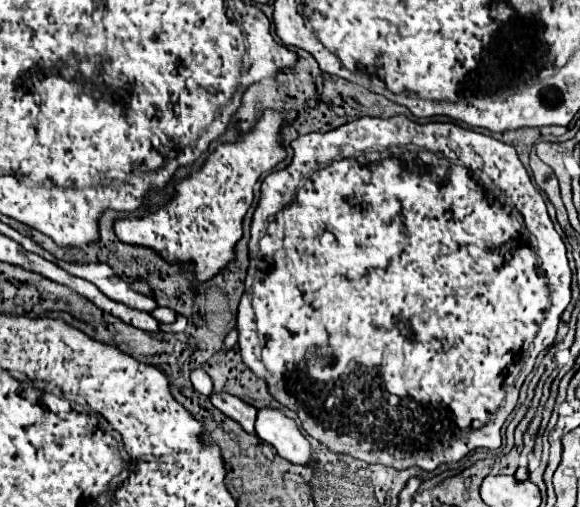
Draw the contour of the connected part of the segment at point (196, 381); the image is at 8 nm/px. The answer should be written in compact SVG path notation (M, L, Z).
M194 368L190 374L190 380L194 384L194 390L198 390L200 394L204 394L204 396L212 394L212 380L202 368Z

